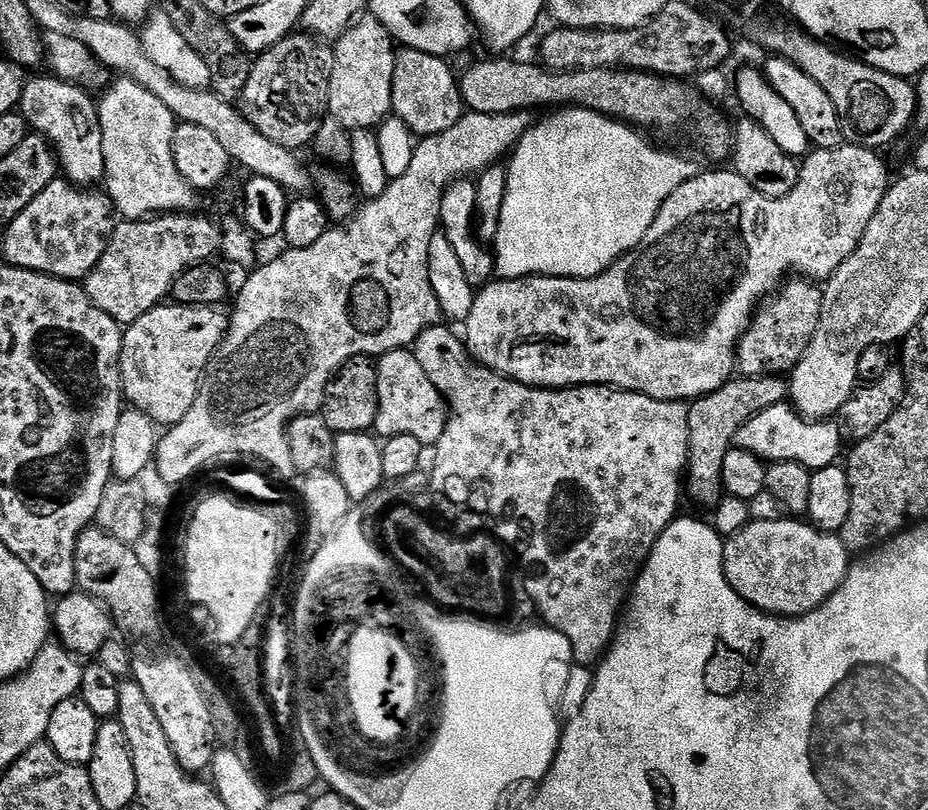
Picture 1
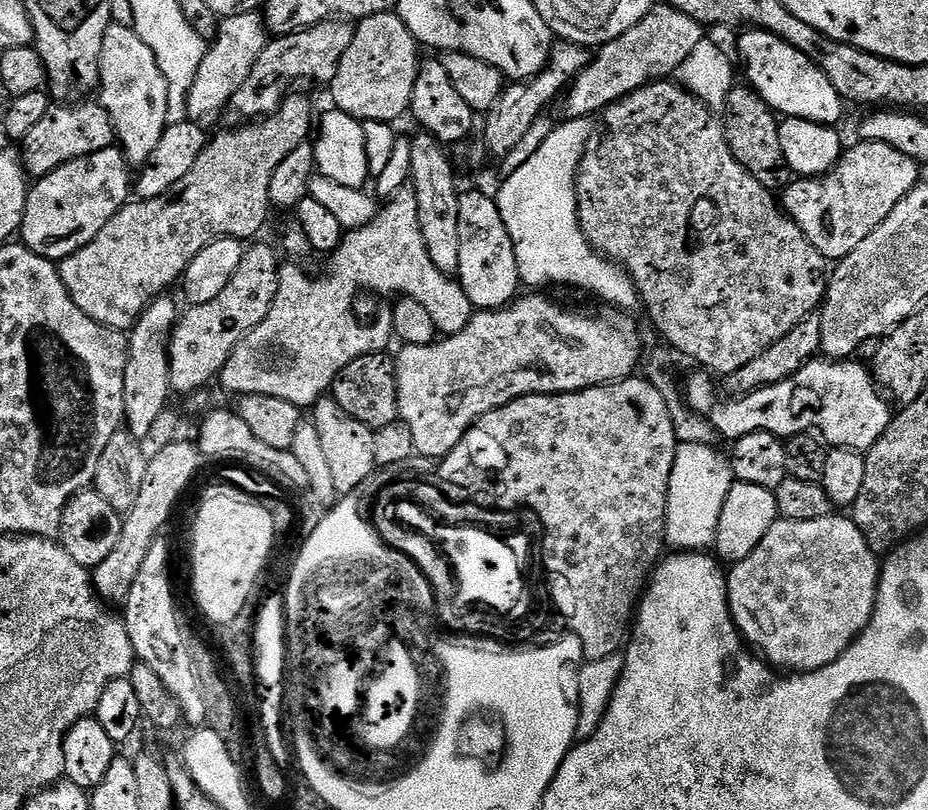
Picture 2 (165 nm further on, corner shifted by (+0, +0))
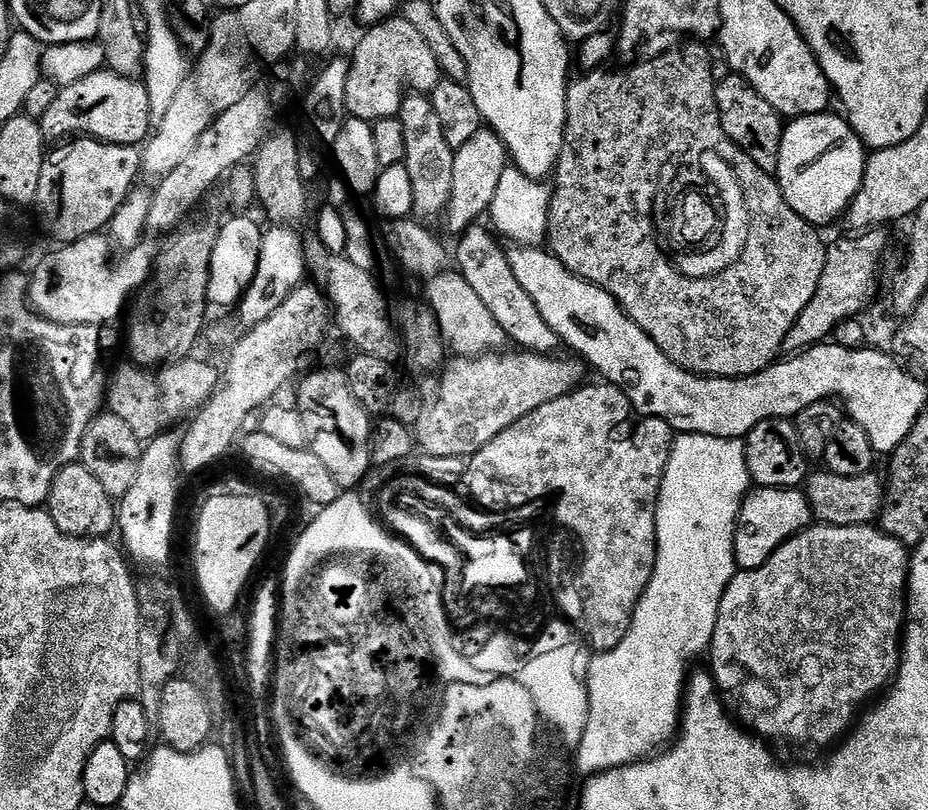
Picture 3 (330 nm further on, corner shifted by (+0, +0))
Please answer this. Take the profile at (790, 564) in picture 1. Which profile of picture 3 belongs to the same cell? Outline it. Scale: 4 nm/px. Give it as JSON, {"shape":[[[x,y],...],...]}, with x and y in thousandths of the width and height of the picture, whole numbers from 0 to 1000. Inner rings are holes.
{"shape":[[[879,644],[838,674],[821,699],[807,706],[794,705],[787,723],[782,723],[778,733],[778,743],[774,748],[774,763],[769,773],[765,801],[765,811],[767,810],[765,828],[772,838],[773,849],[783,860],[787,869],[787,863],[789,863],[788,873],[796,893],[805,902],[828,916],[850,914],[862,923],[895,925],[919,898],[920,890],[928,883],[932,870],[941,862],[947,860],[966,838],[966,828],[970,826],[972,781],[976,769],[980,695],[980,673],[973,672],[971,667],[966,667],[961,662],[956,662],[955,658],[948,656],[947,651],[934,647],[899,649]]]}

